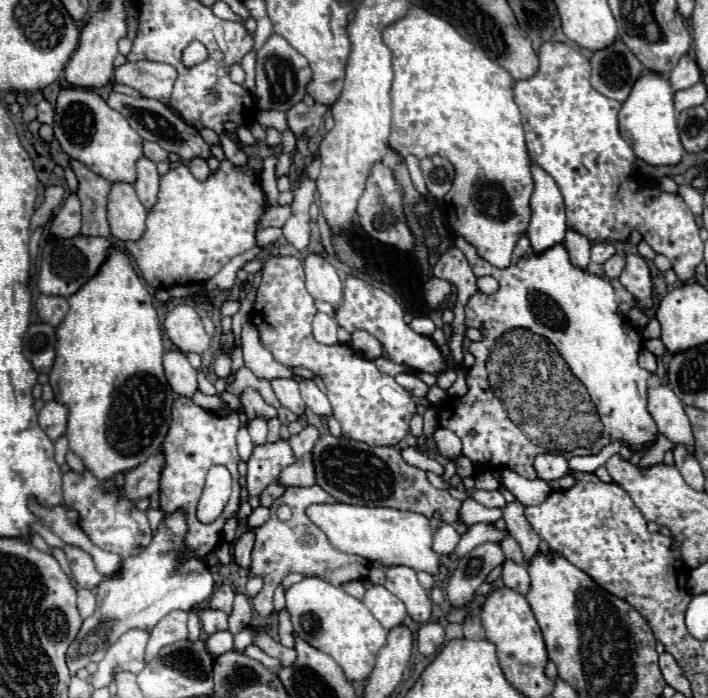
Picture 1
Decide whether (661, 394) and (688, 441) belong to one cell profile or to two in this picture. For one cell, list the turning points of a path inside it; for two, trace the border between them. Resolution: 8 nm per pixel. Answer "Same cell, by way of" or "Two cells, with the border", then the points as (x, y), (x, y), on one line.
Same cell, by way of (671, 403)

